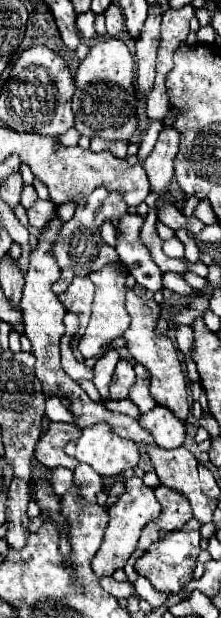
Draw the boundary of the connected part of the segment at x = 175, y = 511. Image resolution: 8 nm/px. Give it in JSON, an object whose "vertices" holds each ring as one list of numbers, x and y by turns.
{"vertices":[[164,485,156,487,154,493,162,505,162,515,156,521,152,521,152,525,144,527,144,533,140,535,138,549,144,553,150,549,150,545,154,541,164,537,168,531,178,531,192,519,190,503,182,493,178,493,170,487,164,487]]}

